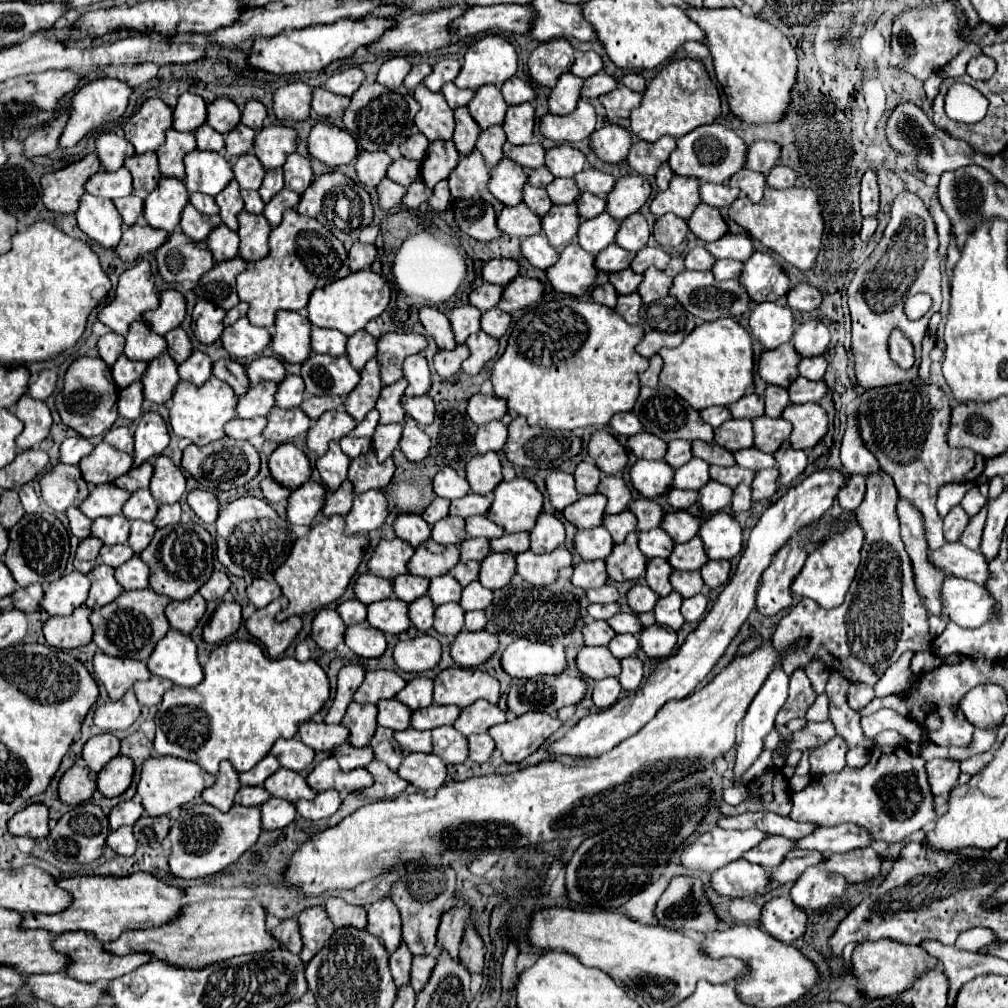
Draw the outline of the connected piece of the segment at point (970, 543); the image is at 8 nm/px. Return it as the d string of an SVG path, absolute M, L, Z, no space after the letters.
M982 508L982 512L978 512L966 526L964 534L960 536L960 544L964 544L970 550L978 550L980 546L980 538L982 538L982 530L984 530L984 522L986 522L986 508Z

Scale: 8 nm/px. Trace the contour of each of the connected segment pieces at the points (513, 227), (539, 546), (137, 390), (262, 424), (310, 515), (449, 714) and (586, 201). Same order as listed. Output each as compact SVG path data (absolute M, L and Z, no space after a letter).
M524 202L518 206L504 206L498 212L498 226L504 234L516 238L528 238L540 234L540 216L536 216Z
M542 512L538 516L538 522L536 522L534 530L530 532L530 536L532 536L530 550L536 554L544 554L544 552L552 552L560 544L564 544L566 530L564 530L564 524L556 516Z
M134 382L128 388L120 390L120 398L118 398L118 414L128 418L128 420L138 420L140 418L140 408L144 402L144 394L142 394L142 382Z
M234 418L224 426L226 436L232 436L236 440L250 440L252 436L262 434L264 428L266 428L266 418L252 418L252 420Z
M306 482L296 488L288 498L288 520L292 524L312 524L314 516L322 510L326 488L316 482Z
M432 704L430 708L420 708L414 712L410 726L416 730L434 730L438 726L452 726L460 716L460 708L456 706L444 706L440 708L438 704Z
M580 194L578 200L576 200L576 206L578 206L578 212L582 218L596 218L598 214L602 214L606 210L606 200L602 200L600 196L596 194Z

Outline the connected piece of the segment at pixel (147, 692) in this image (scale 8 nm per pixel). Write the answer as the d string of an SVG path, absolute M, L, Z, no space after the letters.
M152 678L148 682L138 682L134 686L134 692L136 692L136 698L142 706L156 706L162 702L162 696L166 690L170 690L174 684L170 680L164 680L164 678Z

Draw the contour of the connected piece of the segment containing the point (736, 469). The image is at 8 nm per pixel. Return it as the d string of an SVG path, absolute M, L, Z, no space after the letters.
M710 466L710 476L712 476L712 480L718 480L718 482L730 486L730 488L736 488L738 484L742 484L742 482L736 482L736 480L746 480L746 484L750 484L752 478L754 478L754 472L746 470L742 466L730 466L730 468Z

